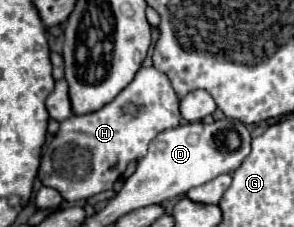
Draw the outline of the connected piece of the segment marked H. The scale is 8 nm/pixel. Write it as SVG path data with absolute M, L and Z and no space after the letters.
M142 67L134 81L100 111L88 115L72 115L60 123L58 133L42 155L38 177L44 185L52 185L66 201L88 199L104 193L124 173L130 161L146 155L148 143L162 131L180 125L178 95L170 79L156 67Z

